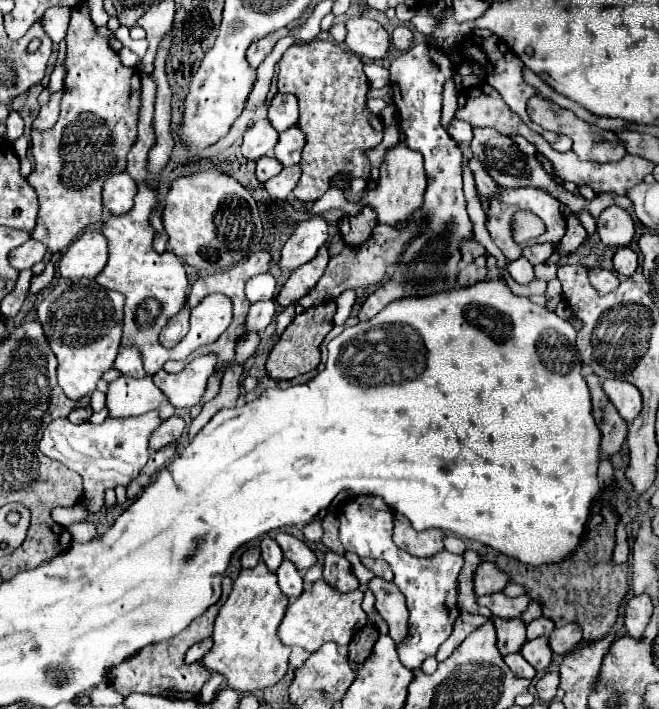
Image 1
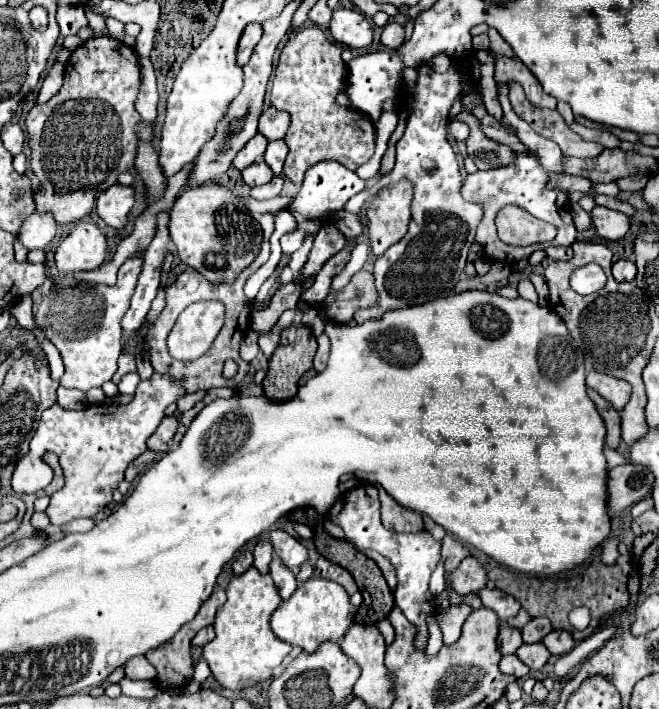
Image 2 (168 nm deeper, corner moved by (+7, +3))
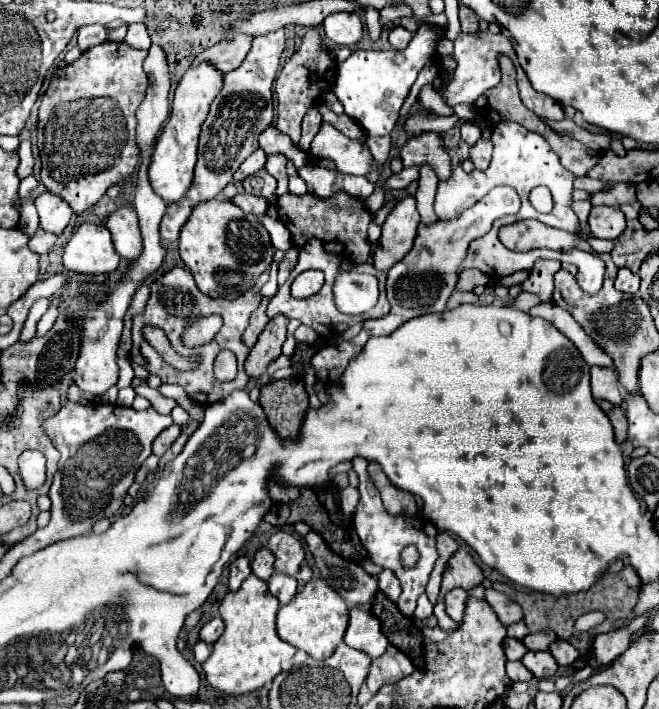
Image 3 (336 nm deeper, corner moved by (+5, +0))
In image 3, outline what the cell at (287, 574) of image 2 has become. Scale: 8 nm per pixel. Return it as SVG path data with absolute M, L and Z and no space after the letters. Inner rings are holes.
M274 573L268 579L268 589L284 605L284 603L290 603L290 599L294 599L294 595L298 591L298 583L296 583L294 577L288 577L288 575L282 575L282 573Z

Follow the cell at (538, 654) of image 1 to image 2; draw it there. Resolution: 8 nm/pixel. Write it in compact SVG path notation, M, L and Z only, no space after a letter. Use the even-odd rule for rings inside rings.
M536 642L536 644L522 644L516 652L516 656L532 670L540 670L546 660L550 658L550 652L546 650L546 646L542 642Z

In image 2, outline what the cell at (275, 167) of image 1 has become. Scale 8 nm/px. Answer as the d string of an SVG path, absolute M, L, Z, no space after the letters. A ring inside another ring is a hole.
M256 162L256 164L250 164L248 168L242 170L242 178L248 186L258 186L258 184L266 184L268 180L272 180L272 170L268 168L268 164L264 162Z

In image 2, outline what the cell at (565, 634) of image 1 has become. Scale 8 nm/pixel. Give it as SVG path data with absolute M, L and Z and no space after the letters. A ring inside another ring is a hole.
M552 630L548 636L544 636L542 642L550 650L550 654L554 654L554 656L568 654L574 648L574 644L576 644L568 630Z

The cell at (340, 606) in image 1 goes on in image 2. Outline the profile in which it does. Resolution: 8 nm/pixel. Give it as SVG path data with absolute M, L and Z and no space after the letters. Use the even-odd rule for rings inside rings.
M312 576L276 608L270 618L270 626L280 640L300 646L304 652L314 652L322 642L336 642L342 638L352 626L354 616L356 606L350 604L350 596L344 592L344 588L340 588L340 584Z

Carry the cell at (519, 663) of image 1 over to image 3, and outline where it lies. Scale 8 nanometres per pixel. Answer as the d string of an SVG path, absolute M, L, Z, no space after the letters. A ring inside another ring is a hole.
M508 661L506 671L512 681L530 681L532 679L532 673L522 665L522 661L514 661L514 663Z

